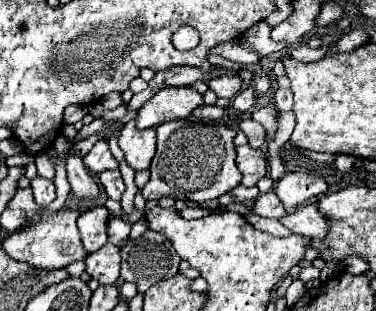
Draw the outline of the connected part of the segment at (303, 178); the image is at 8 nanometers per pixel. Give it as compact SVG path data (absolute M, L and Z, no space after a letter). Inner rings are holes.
M290 172L282 180L276 182L276 194L286 206L286 210L304 204L304 200L312 196L320 196L328 190L324 178L306 172Z

